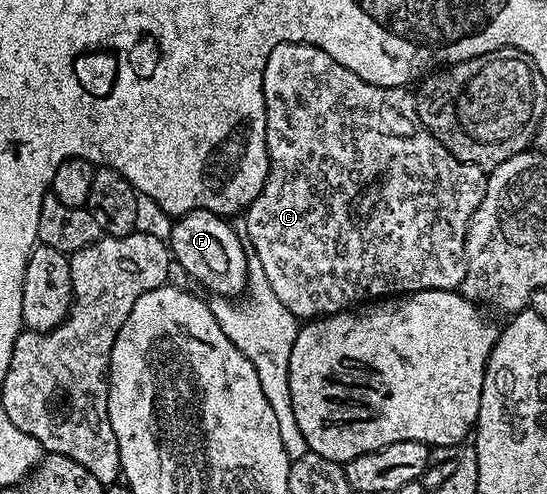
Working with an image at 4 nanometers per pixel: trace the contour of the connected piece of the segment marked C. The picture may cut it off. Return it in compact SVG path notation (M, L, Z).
M284 42L273 49L271 56L267 56L267 68L263 76L263 96L265 97L265 119L267 120L265 139L267 140L267 152L269 153L269 171L265 181L265 190L259 192L259 196L255 196L253 203L244 211L245 230L243 229L243 234L251 247L251 254L258 257L260 263L263 264L263 269L267 274L267 281L271 284L275 296L283 304L283 308L287 308L299 320L312 320L326 314L337 314L340 310L348 310L356 307L358 304L365 304L370 300L380 300L386 296L400 296L414 290L457 290L460 287L461 282L465 278L465 237L469 231L469 222L473 218L475 208L479 208L479 204L483 200L487 174L480 166L460 162L454 154L447 152L447 148L443 148L443 144L439 144L439 140L435 140L435 136L431 136L431 132L425 127L423 120L419 120L416 97L406 87L376 86L359 76L355 76L355 72L343 68L343 64L336 62L327 52L320 50L316 44Z

